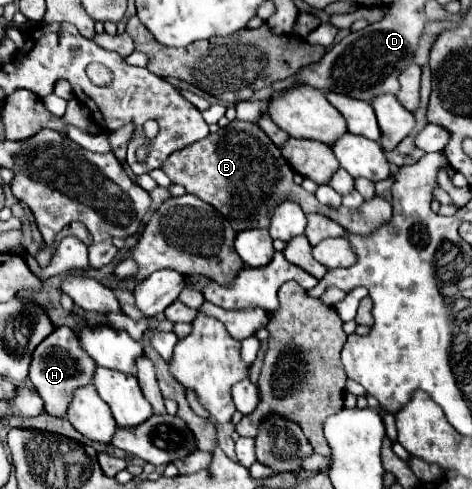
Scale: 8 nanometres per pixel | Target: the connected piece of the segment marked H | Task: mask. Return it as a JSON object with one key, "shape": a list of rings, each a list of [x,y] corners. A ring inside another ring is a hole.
{"shape":[[[57,327],[39,347],[33,351],[31,357],[31,367],[29,367],[29,381],[37,389],[39,397],[43,399],[45,411],[53,417],[65,417],[67,407],[71,403],[71,395],[79,389],[91,383],[95,375],[97,363],[83,351],[77,335],[69,327]]]}

